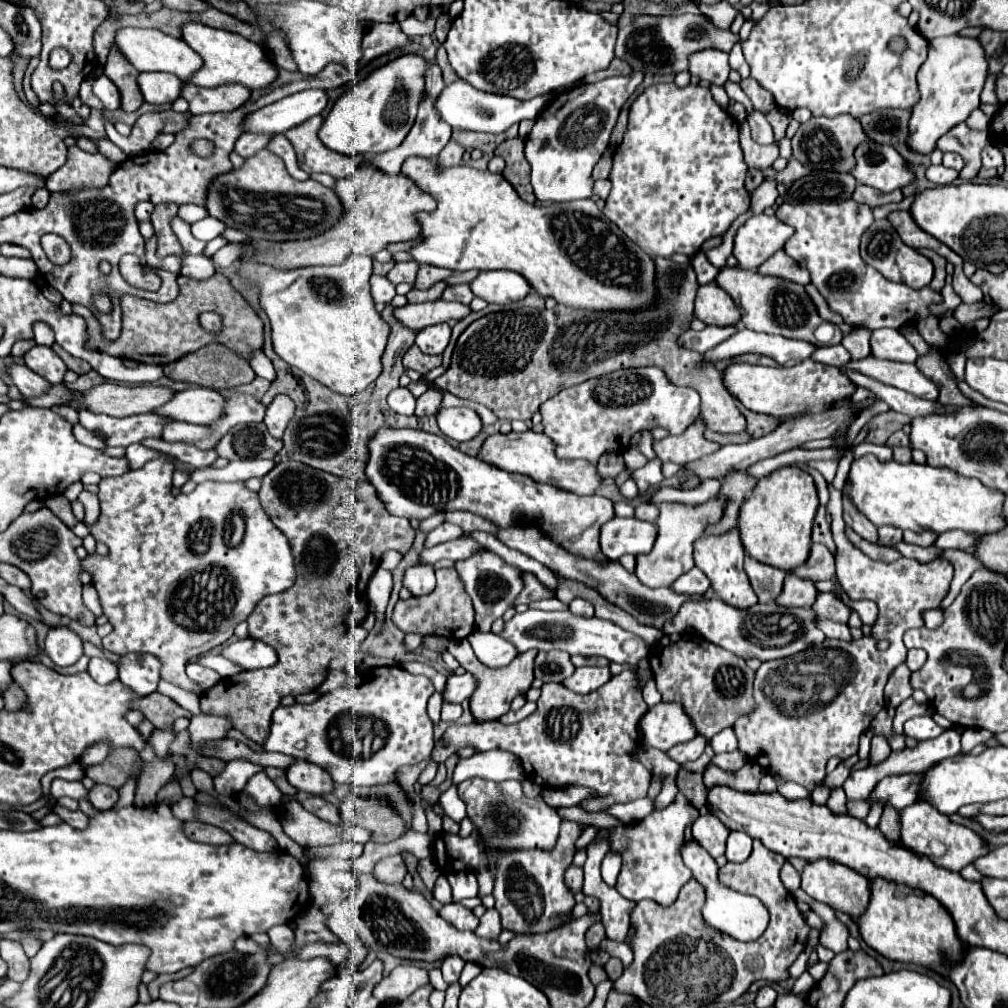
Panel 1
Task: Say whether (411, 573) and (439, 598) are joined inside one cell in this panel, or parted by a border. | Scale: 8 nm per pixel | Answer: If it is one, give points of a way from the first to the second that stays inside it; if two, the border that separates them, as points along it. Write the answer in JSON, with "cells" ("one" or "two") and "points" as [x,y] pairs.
{"cells":"two","points":[[411,596],[427,595],[428,593],[431,593],[434,590],[436,584],[435,570]]}

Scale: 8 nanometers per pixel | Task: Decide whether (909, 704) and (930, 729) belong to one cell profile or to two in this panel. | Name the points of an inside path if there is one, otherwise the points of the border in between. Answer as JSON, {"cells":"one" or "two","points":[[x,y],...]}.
{"cells":"two","points":[[903,734],[903,726],[908,719],[923,714],[933,714]]}

